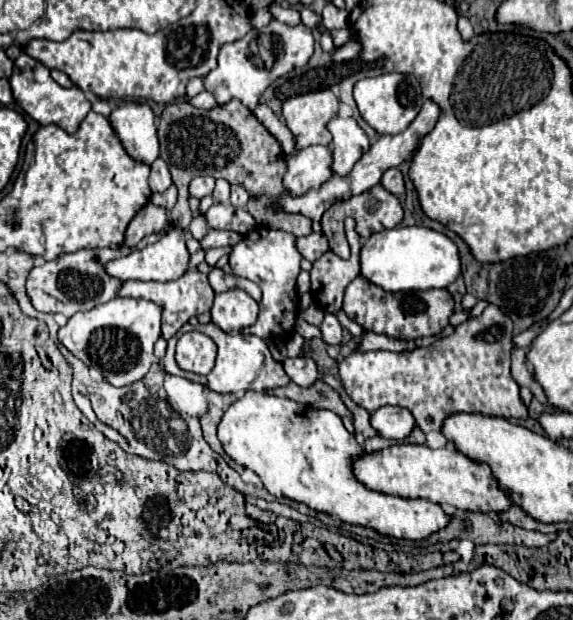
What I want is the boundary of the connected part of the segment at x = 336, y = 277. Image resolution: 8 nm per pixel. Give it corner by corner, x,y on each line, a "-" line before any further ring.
352,218
346,220
346,234
352,248
350,258
342,260
334,252
326,252
314,262
314,268
310,270
314,302
324,308
324,312
332,314
338,314
342,310
344,290
360,274
360,236

